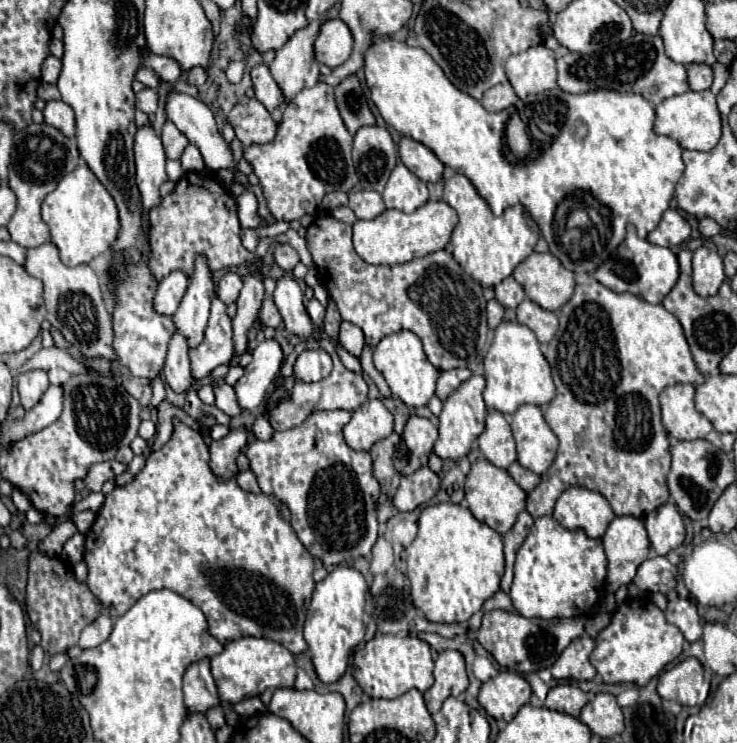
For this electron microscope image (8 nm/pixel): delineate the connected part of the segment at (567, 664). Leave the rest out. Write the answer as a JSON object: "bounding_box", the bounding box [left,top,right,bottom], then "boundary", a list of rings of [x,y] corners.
{"bounding_box":[552,635,596,681],"boundary":[[[588,635],[576,637],[556,659],[552,667],[554,679],[590,681],[596,677],[596,669],[590,663],[590,653],[594,651],[594,639]]]}

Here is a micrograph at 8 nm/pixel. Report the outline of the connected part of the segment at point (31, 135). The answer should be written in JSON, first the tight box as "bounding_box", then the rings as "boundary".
{"bounding_box":[8,123,80,249],"boundary":[[[30,123],[26,129],[18,131],[14,135],[14,149],[12,149],[12,159],[10,159],[10,175],[8,175],[8,185],[16,193],[18,199],[18,209],[12,215],[8,223],[8,231],[14,243],[32,249],[38,245],[44,245],[50,241],[50,231],[48,225],[40,217],[40,205],[48,193],[52,193],[58,185],[58,181],[76,169],[80,159],[80,153],[76,145],[58,133],[58,129],[42,123]]]}

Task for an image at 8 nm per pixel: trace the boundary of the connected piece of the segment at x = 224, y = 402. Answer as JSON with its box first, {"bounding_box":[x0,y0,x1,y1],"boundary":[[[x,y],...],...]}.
{"bounding_box":[212,377,242,417],"boundary":[[[216,377],[212,381],[212,389],[214,389],[214,395],[216,395],[216,407],[218,409],[222,409],[230,417],[236,417],[236,415],[242,413],[242,409],[236,403],[234,389],[230,385],[226,385],[226,381],[222,377]]]}

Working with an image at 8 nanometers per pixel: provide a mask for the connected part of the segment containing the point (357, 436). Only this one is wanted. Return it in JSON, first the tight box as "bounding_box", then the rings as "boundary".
{"bounding_box":[344,399,394,451],"boundary":[[[374,399],[364,403],[352,413],[352,419],[344,427],[344,439],[354,451],[368,451],[382,437],[394,431],[394,419],[382,401]]]}

